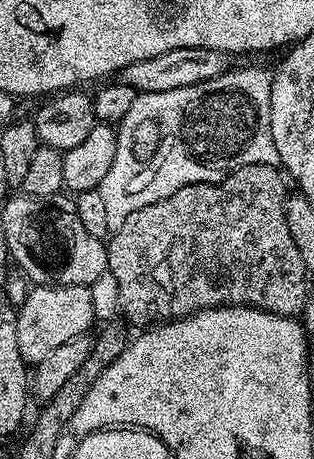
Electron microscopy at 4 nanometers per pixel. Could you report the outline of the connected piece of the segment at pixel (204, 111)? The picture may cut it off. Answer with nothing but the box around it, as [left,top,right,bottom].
[98,65,279,231]

